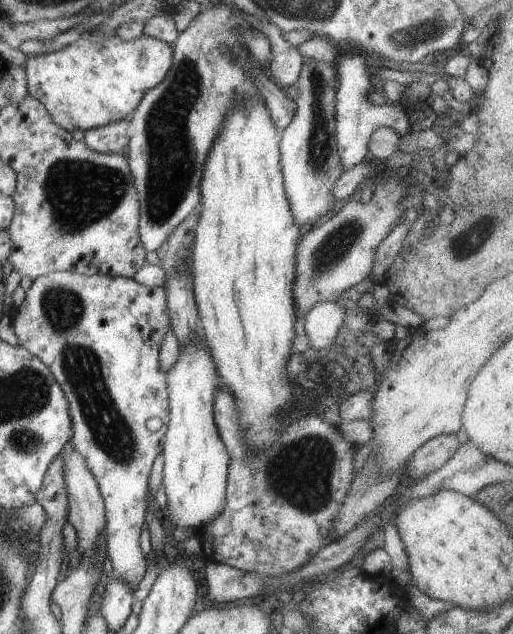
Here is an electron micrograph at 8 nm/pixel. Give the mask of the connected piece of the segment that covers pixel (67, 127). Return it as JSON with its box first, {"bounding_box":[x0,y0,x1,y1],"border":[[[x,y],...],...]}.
{"bounding_box":[25,34,173,131],"border":[[[112,34],[100,42],[82,36],[62,50],[26,59],[25,73],[30,94],[37,98],[50,113],[52,120],[65,131],[92,130],[130,119],[147,90],[160,84],[173,65],[172,45],[149,35],[139,36],[133,41],[122,40]]]}

